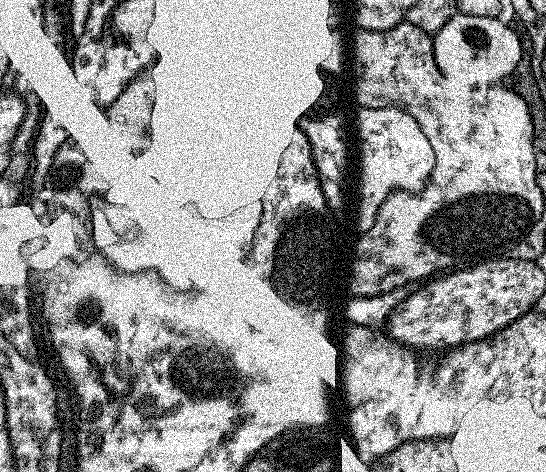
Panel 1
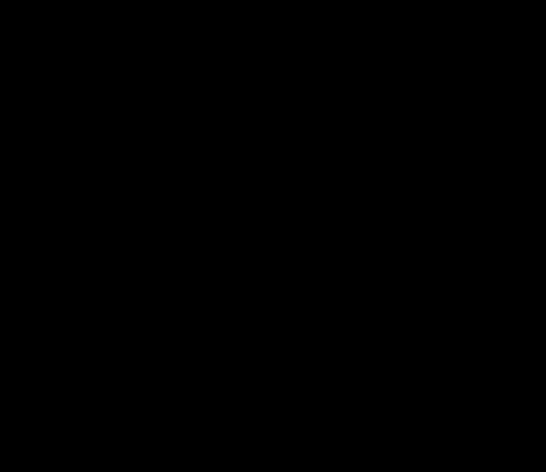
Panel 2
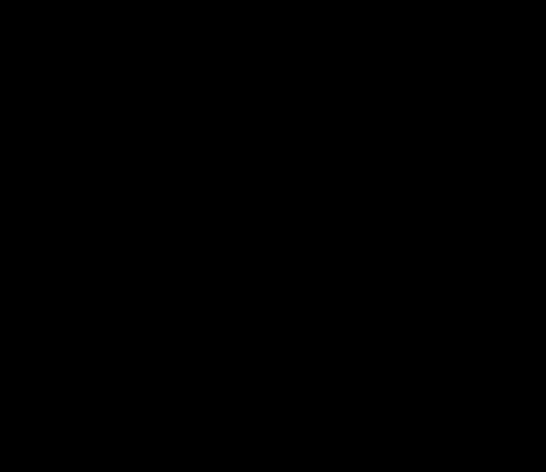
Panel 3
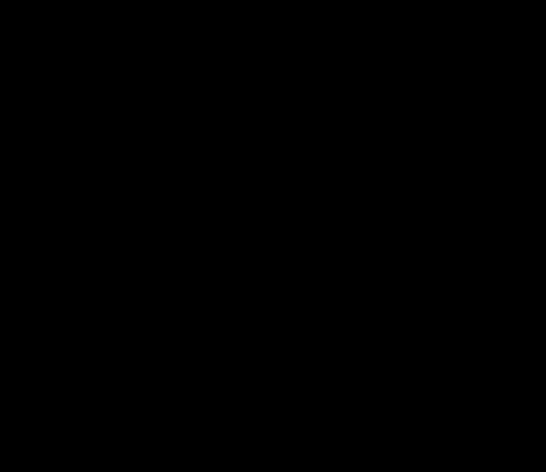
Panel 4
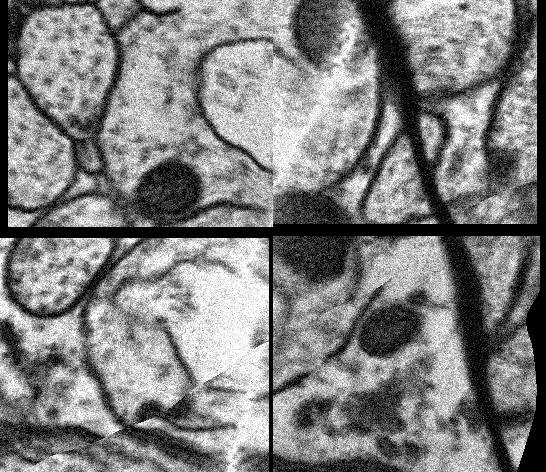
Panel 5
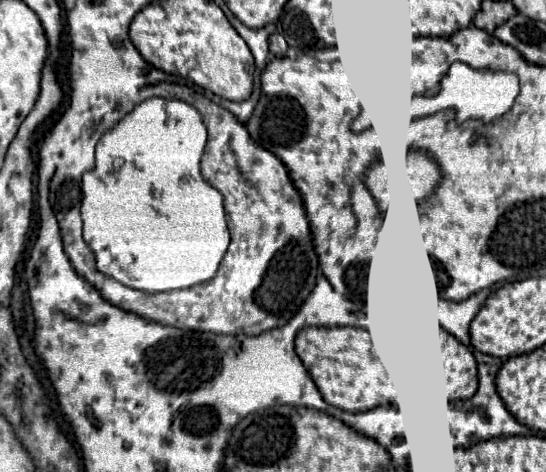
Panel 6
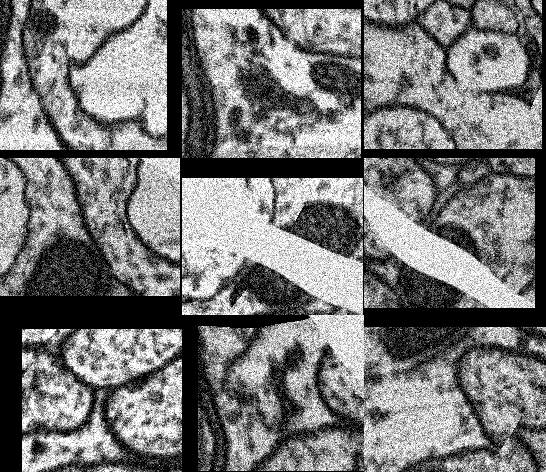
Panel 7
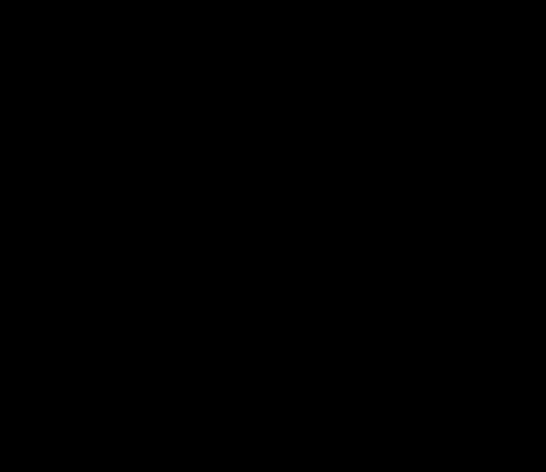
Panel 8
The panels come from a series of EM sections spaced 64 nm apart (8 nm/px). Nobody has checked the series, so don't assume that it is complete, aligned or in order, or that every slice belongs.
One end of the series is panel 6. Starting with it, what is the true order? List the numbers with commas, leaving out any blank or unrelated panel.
6, 1, 5, 7

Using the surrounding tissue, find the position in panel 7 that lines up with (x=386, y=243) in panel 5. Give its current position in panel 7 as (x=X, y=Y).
(x=455, y=381)

